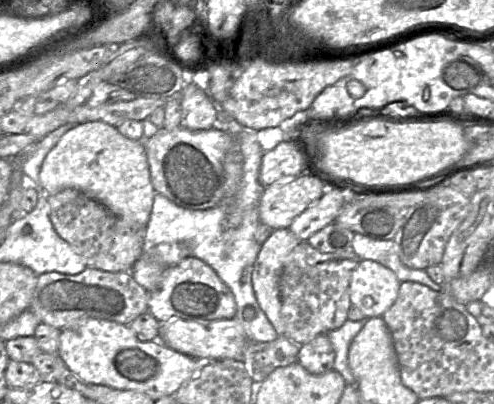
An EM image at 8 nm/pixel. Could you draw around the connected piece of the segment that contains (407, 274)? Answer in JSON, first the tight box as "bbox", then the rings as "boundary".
{"bbox":[352,233,442,292],"boundary":[[[356,233],[352,246],[361,260],[372,260],[390,269],[402,282],[417,282],[436,292],[442,292],[442,286],[433,282],[425,270],[411,269],[400,259],[397,244],[393,240],[376,240]]]}

